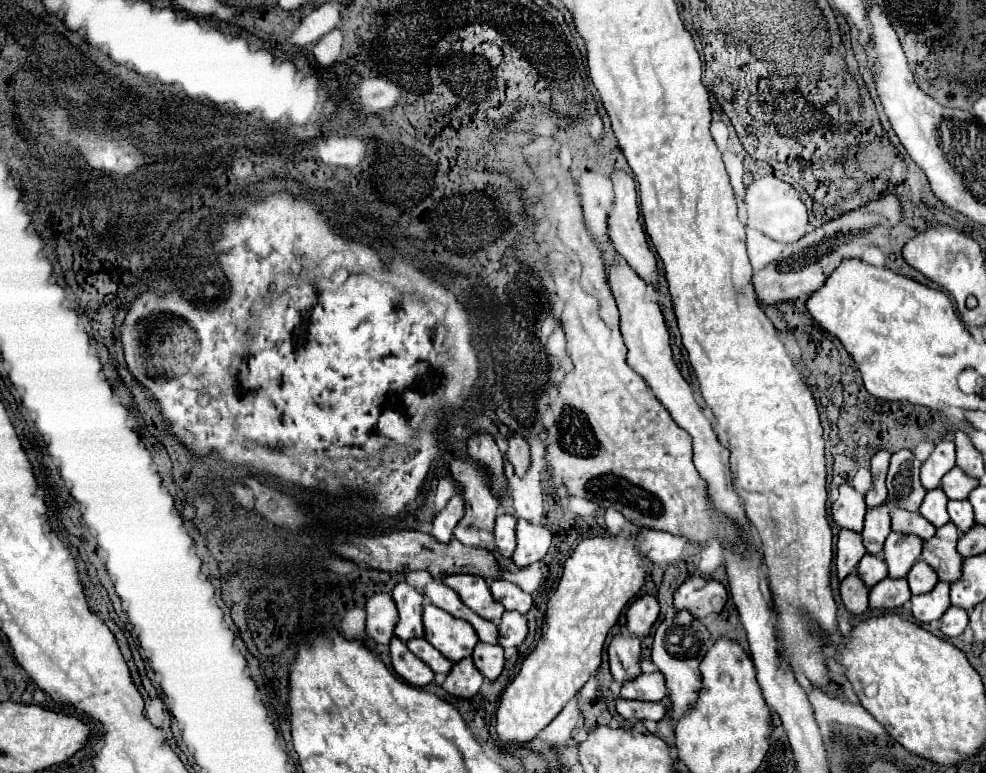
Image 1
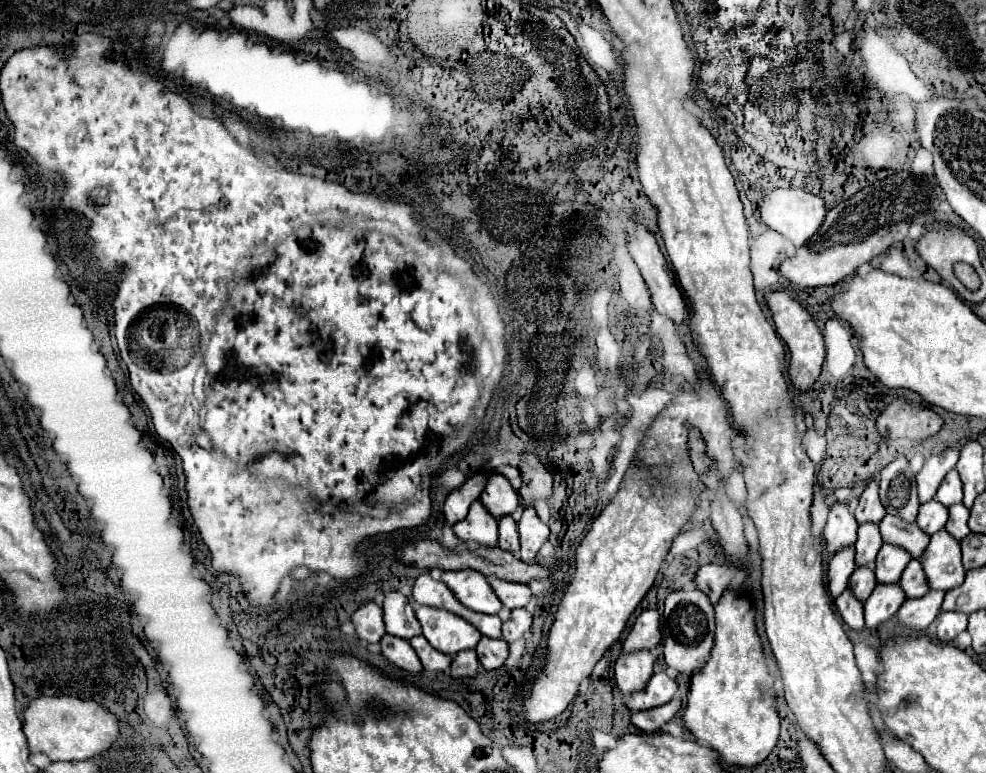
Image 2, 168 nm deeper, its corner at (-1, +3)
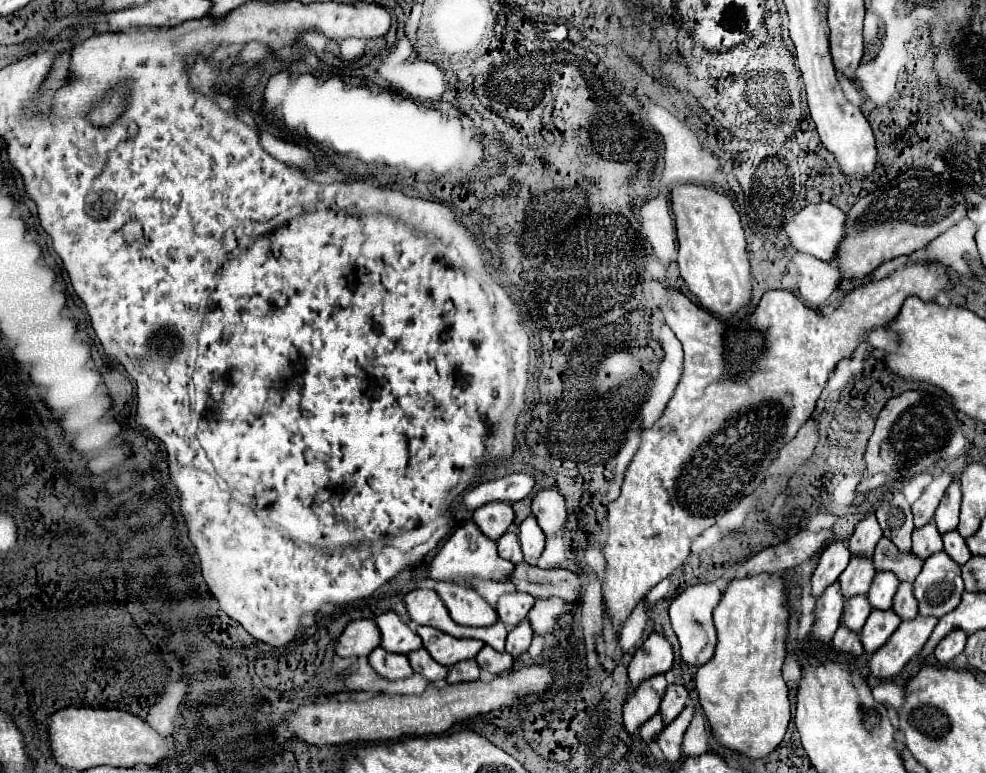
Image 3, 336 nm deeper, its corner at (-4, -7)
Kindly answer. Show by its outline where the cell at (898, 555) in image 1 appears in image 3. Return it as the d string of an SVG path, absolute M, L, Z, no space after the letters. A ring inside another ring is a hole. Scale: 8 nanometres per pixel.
M876 572L874 582L868 590L868 600L870 600L872 608L888 610L892 606L898 584L900 584L900 580L898 580L898 576L892 576L892 572Z

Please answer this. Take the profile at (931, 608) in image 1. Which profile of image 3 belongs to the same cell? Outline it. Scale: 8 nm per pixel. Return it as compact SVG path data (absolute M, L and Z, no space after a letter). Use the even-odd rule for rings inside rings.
M916 616L914 620L904 620L898 630L890 636L890 640L874 652L870 660L872 676L876 678L890 678L898 674L904 664L916 656L926 640L930 638L938 618L934 616Z

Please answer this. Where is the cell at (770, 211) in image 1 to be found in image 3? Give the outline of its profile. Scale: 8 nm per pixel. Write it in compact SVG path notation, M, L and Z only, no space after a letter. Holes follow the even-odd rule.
M820 202L804 206L784 230L798 252L832 262L836 246L844 236L844 220L846 214L840 208Z

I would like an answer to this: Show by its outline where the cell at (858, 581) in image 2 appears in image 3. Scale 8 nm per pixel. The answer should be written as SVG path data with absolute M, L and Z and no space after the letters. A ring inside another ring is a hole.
M866 594L852 596L852 600L846 600L846 604L844 604L842 622L848 624L848 628L852 628L854 632L858 632L864 626L870 610L872 610L872 606L868 604L868 596Z

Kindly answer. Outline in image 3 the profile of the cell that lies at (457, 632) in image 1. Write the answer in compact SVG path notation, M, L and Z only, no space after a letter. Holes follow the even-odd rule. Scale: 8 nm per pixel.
M418 626L416 632L422 638L424 648L430 652L430 656L442 666L454 666L460 660L476 658L476 654L484 646L480 640L454 638L432 626Z

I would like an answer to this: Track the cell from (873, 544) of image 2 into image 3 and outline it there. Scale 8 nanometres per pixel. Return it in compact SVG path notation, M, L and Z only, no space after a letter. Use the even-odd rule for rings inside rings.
M852 556L846 570L840 574L838 582L842 586L844 598L852 598L856 594L866 594L872 578L874 578L874 560L868 556Z

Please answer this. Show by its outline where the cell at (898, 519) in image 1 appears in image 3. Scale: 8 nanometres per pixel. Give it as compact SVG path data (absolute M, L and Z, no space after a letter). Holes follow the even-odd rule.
M880 538L874 550L874 564L876 570L890 570L900 580L914 582L914 578L920 574L924 560L916 556L914 552L900 552L890 538Z

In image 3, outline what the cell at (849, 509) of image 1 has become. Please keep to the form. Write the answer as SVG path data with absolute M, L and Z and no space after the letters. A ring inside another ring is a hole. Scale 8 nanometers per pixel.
M844 540L830 542L822 550L820 562L818 562L818 566L816 566L814 574L812 574L812 594L820 596L826 586L830 586L832 582L836 582L838 576L848 566L850 558L852 558L852 552L848 550L848 544Z

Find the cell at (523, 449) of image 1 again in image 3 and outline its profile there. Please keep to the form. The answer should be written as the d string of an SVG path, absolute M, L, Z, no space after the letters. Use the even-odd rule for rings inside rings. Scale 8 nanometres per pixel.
M544 488L536 492L536 496L532 498L532 514L546 534L554 534L564 528L568 516L564 498L556 488Z

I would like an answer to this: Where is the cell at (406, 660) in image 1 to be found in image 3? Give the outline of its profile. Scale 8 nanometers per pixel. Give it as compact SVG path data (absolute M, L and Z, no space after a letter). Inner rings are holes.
M378 646L378 648L368 656L368 660L370 660L372 668L374 668L380 676L384 676L384 678L388 678L388 680L410 678L410 676L414 674L408 656L386 652L382 646Z

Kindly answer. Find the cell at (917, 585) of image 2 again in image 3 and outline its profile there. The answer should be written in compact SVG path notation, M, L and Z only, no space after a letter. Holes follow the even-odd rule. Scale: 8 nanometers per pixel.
M900 582L898 586L898 592L894 596L894 606L896 614L902 618L902 620L912 620L918 616L918 604L914 600L914 586L908 584L908 582Z

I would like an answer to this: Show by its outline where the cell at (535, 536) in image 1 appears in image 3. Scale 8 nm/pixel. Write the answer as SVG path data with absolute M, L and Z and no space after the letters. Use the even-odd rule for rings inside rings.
M528 516L522 524L520 524L520 544L522 544L522 552L524 552L524 562L536 566L542 550L544 550L544 532L538 526L534 516Z

